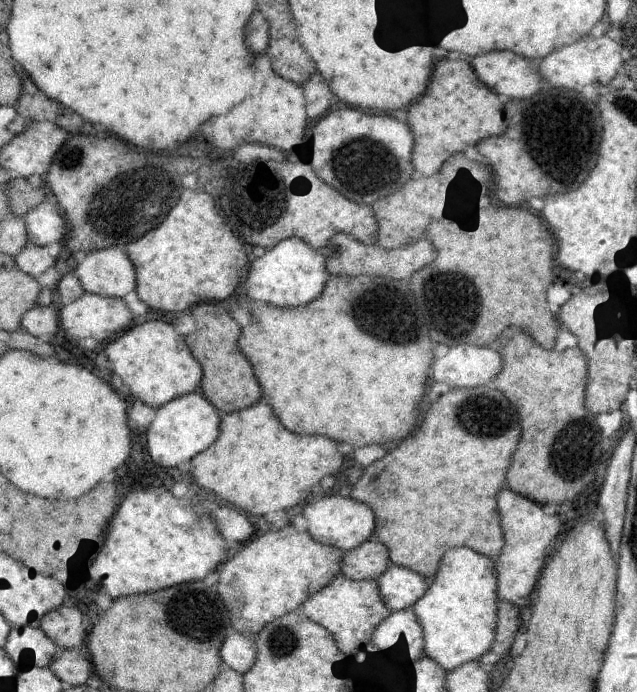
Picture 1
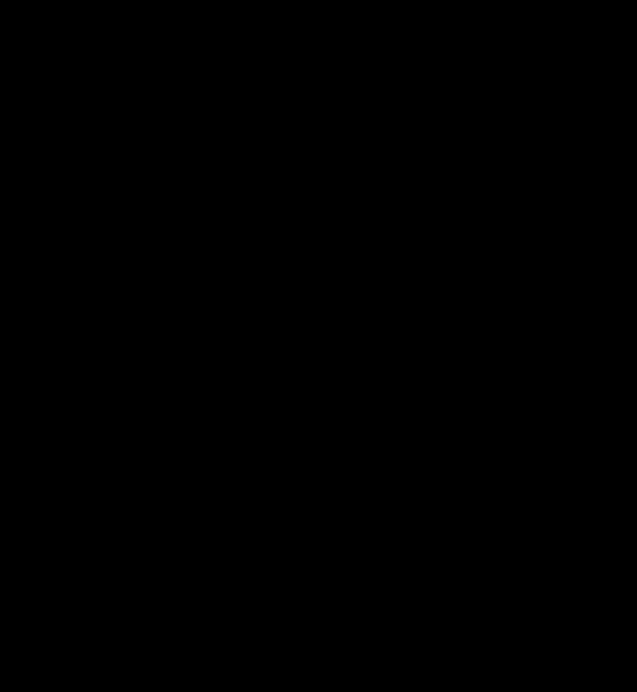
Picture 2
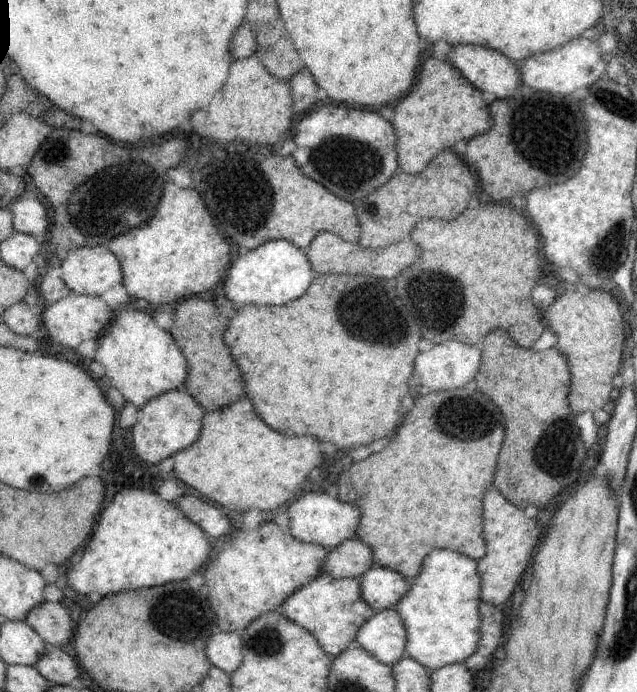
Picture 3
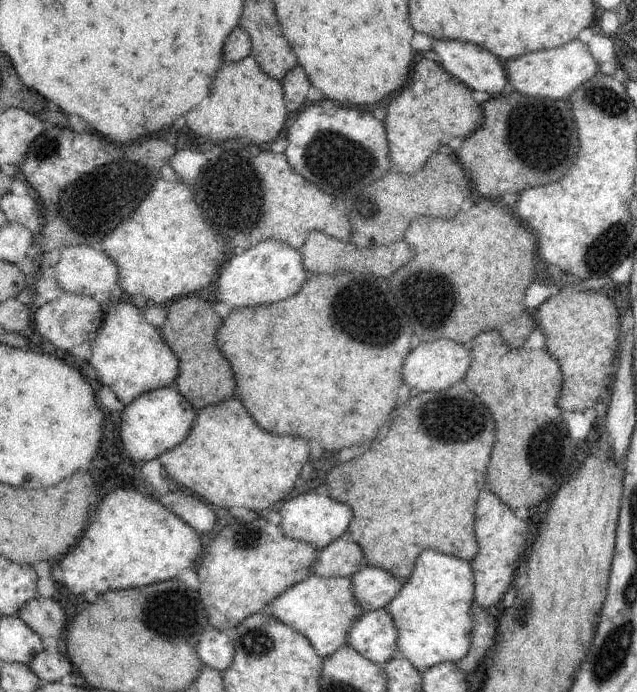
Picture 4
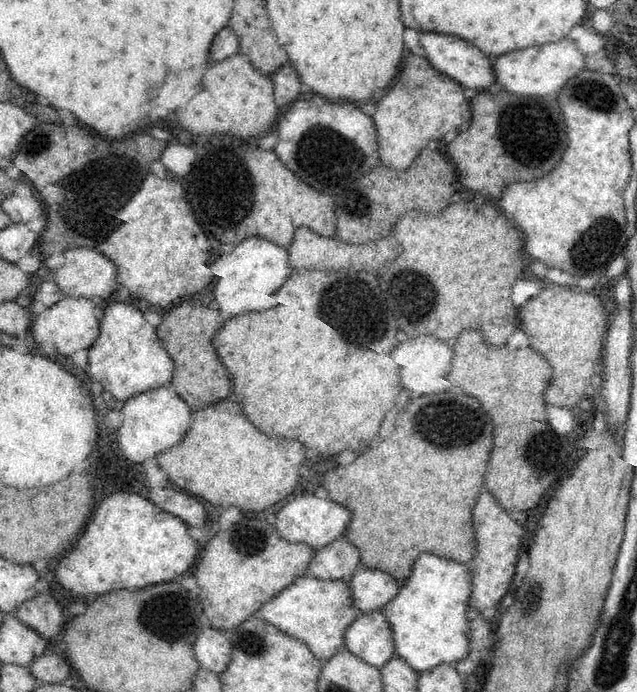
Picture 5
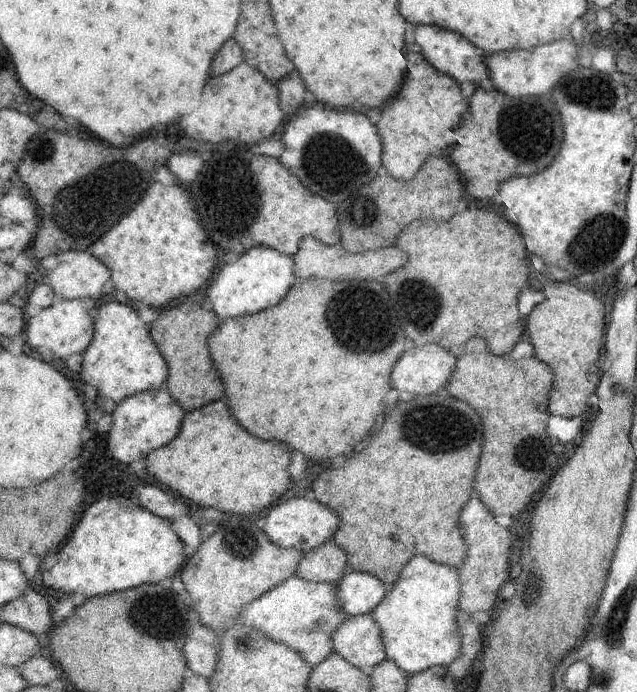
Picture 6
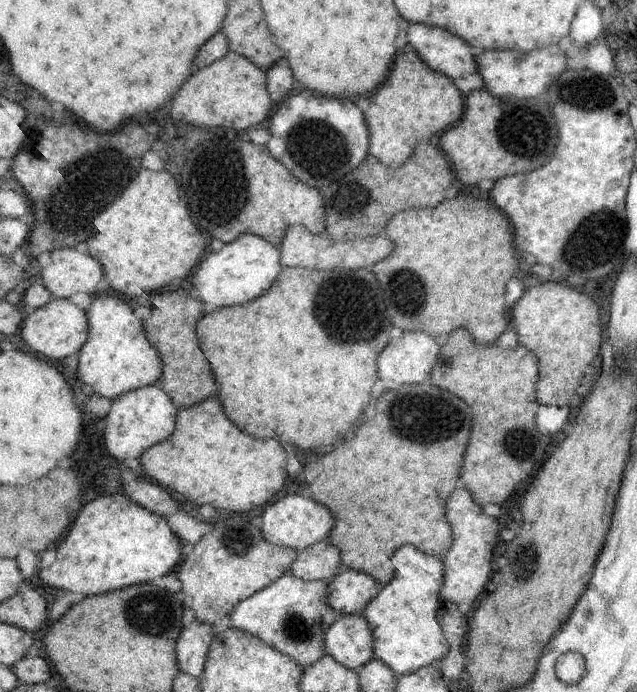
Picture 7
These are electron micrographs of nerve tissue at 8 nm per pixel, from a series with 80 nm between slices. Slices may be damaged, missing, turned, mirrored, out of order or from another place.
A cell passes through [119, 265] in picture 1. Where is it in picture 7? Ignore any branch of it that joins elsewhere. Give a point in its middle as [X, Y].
[74, 271]

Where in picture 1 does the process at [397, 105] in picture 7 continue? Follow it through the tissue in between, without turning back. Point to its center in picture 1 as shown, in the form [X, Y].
[458, 110]

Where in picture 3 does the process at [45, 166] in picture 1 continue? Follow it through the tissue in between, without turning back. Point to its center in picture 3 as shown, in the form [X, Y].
[17, 144]

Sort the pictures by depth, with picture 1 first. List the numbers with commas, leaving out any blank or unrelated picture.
1, 3, 4, 5, 6, 7

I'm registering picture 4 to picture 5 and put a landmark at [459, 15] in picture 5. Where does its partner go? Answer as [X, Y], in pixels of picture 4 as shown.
[465, 18]

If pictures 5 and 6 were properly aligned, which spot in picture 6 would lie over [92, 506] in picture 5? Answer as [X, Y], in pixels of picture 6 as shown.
[90, 509]

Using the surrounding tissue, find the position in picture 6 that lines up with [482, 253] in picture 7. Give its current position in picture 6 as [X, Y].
[490, 264]

